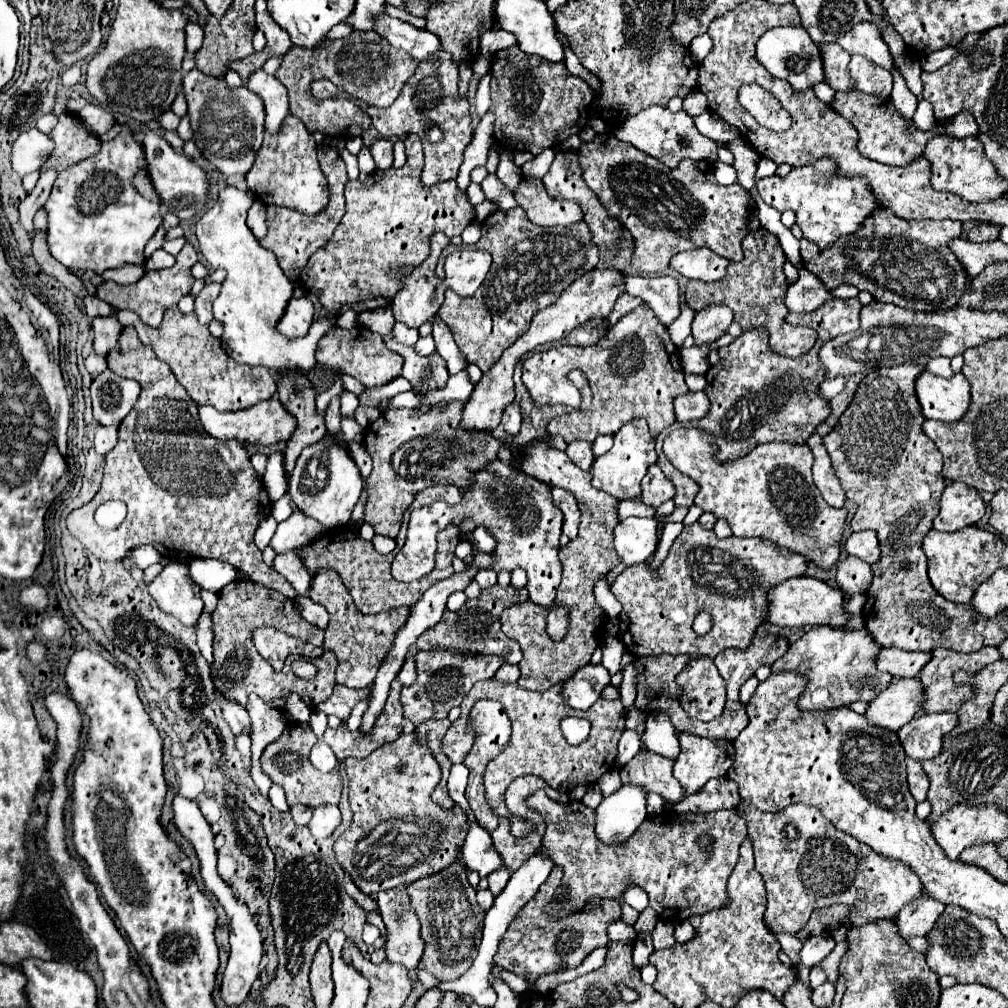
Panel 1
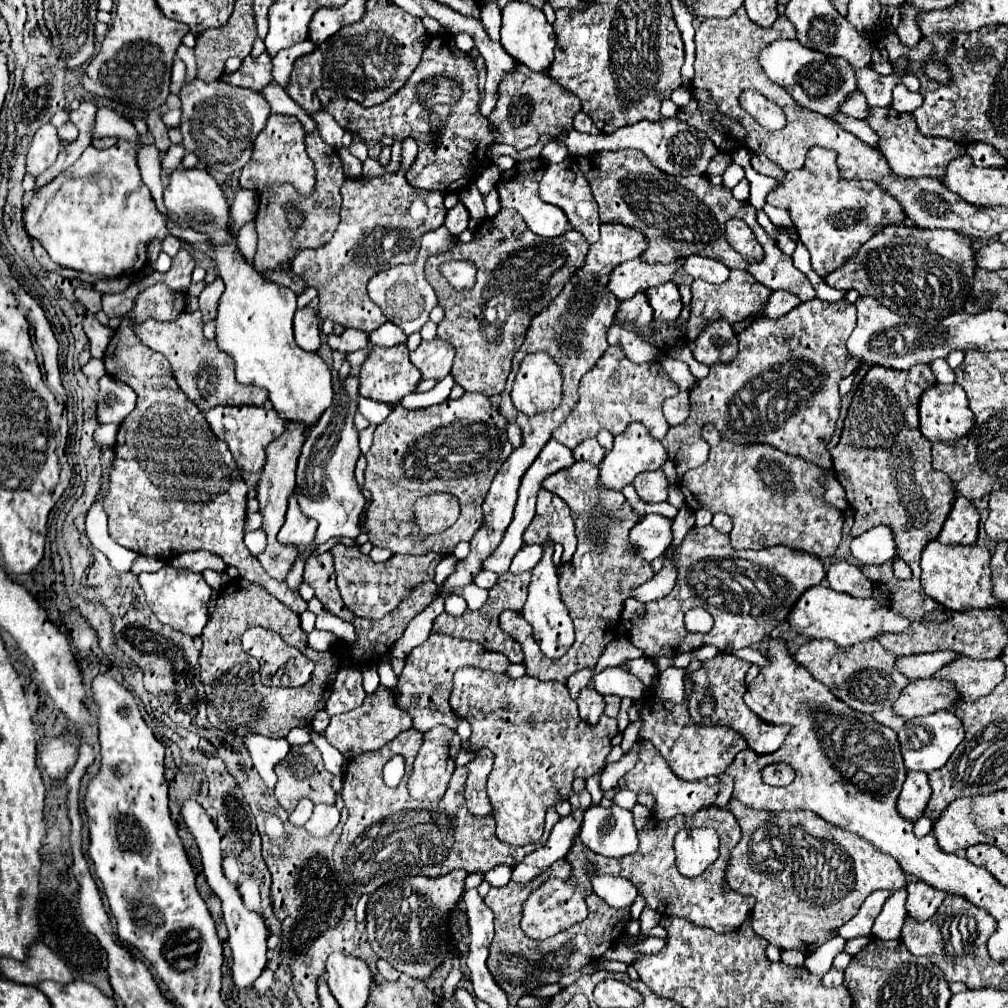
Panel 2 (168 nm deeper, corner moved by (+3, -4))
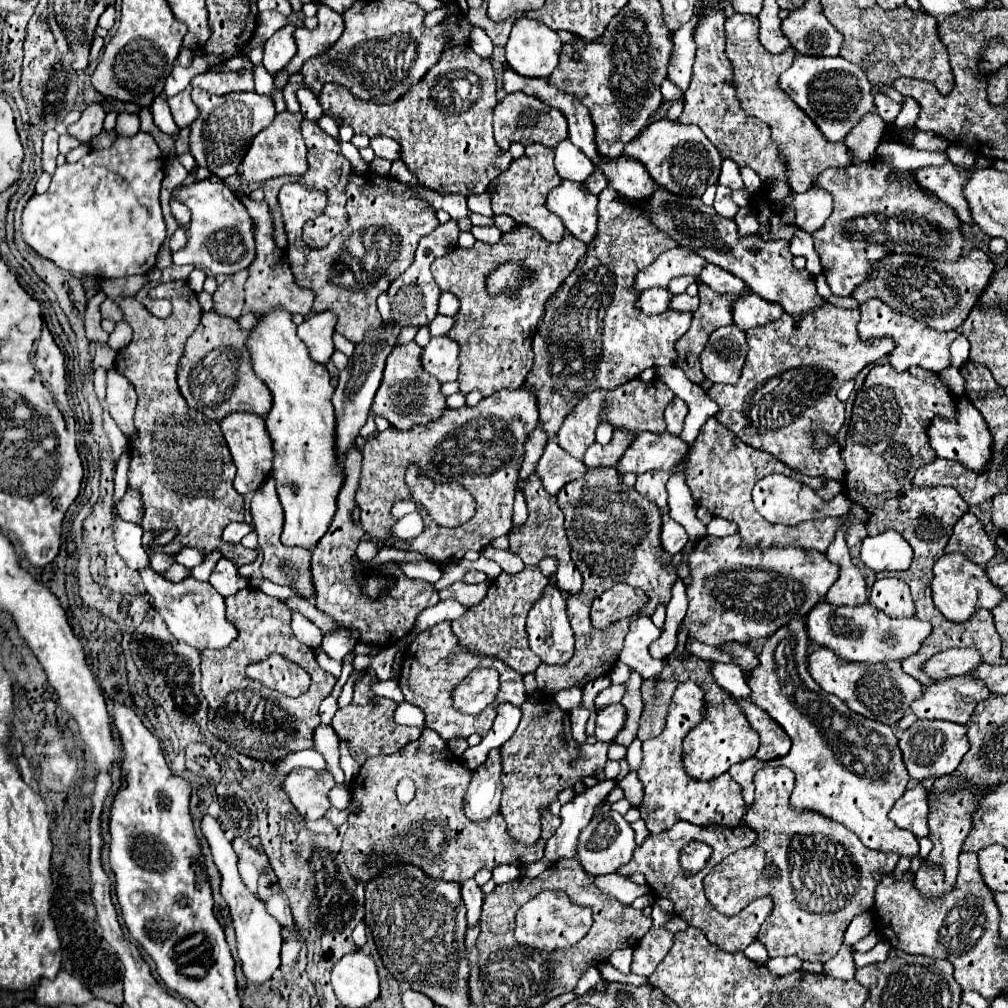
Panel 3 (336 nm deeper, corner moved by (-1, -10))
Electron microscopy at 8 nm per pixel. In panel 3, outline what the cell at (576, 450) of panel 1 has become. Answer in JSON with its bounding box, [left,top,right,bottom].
[582,430,630,468]

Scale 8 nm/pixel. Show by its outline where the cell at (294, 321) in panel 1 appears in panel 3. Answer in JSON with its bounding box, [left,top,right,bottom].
[298,312,334,364]

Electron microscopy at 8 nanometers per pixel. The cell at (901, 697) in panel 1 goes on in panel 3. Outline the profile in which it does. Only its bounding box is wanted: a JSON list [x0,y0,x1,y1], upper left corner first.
[910,676,990,724]

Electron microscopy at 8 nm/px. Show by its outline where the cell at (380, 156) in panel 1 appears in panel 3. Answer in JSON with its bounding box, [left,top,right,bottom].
[370,138,400,160]

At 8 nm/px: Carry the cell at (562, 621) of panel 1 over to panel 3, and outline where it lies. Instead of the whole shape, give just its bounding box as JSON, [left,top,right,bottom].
[526,582,574,664]

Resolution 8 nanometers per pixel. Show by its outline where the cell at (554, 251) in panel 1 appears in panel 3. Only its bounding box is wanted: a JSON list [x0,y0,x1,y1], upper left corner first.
[432,224,588,396]

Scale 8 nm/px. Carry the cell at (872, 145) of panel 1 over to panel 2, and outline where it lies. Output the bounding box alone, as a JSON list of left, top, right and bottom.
[866,108,966,180]

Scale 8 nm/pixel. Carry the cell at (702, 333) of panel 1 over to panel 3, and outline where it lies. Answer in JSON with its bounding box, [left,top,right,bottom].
[700,326,748,384]

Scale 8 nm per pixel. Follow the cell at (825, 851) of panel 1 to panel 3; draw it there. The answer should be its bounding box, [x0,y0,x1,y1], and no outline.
[704,768,898,962]

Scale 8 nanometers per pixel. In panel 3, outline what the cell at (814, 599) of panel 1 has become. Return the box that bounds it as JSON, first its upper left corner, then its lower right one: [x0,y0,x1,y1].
[806,600,932,662]

